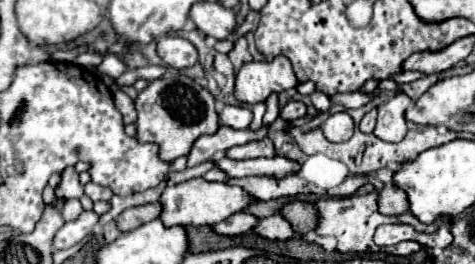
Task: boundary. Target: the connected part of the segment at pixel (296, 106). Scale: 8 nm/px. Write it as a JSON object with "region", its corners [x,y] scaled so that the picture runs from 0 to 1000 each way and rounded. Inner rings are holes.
{"region":[[[606,386],[589,424],[589,447],[598,447],[598,455],[619,455],[619,447],[636,447],[636,439],[644,439],[640,386]]]}

